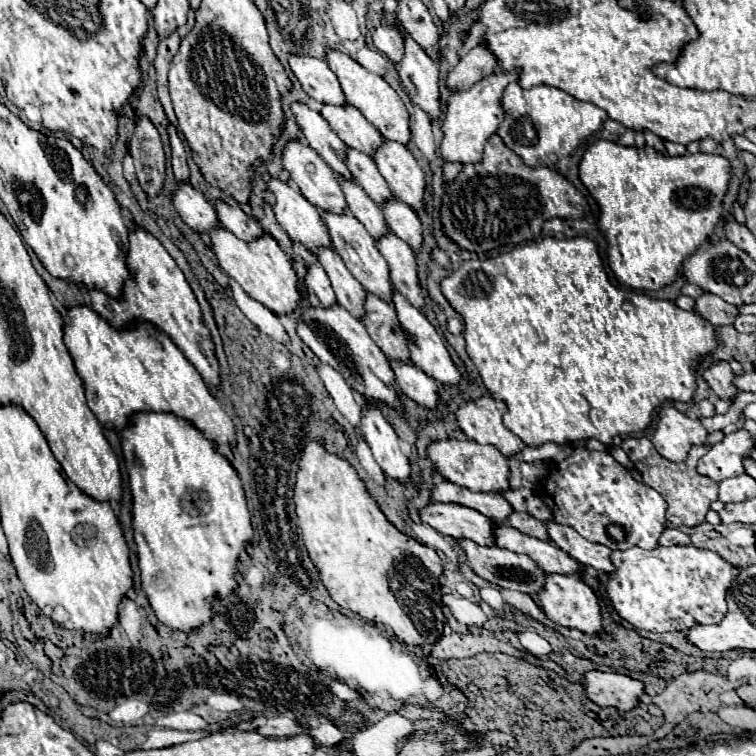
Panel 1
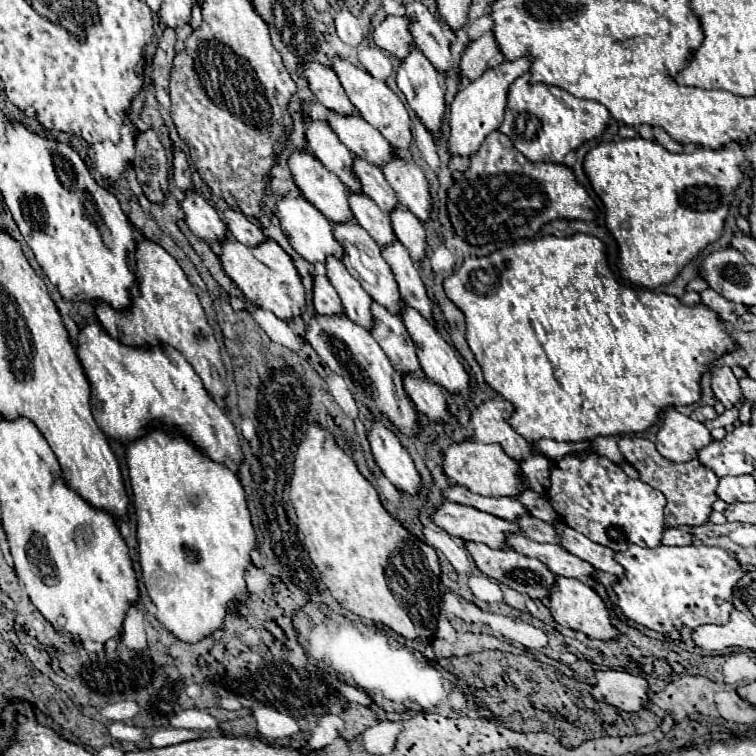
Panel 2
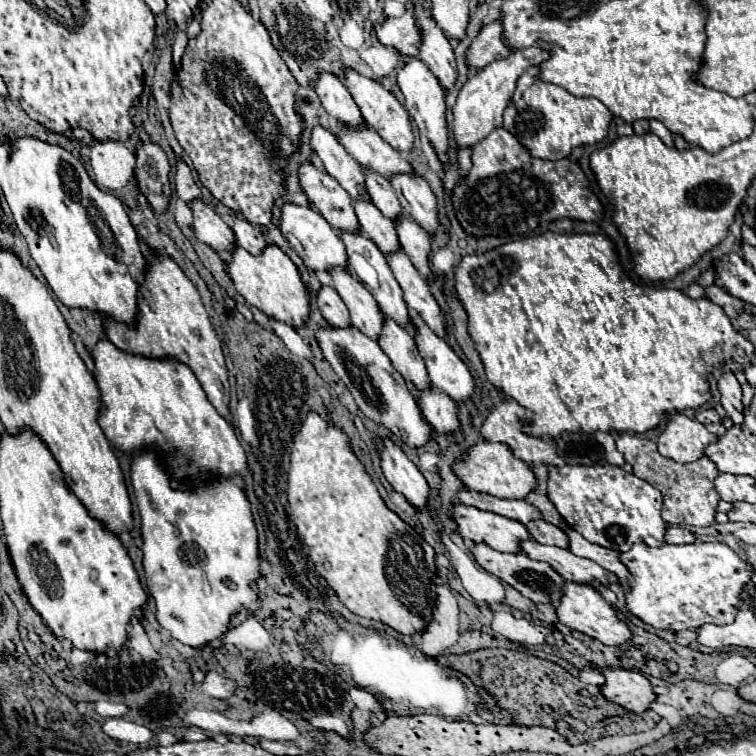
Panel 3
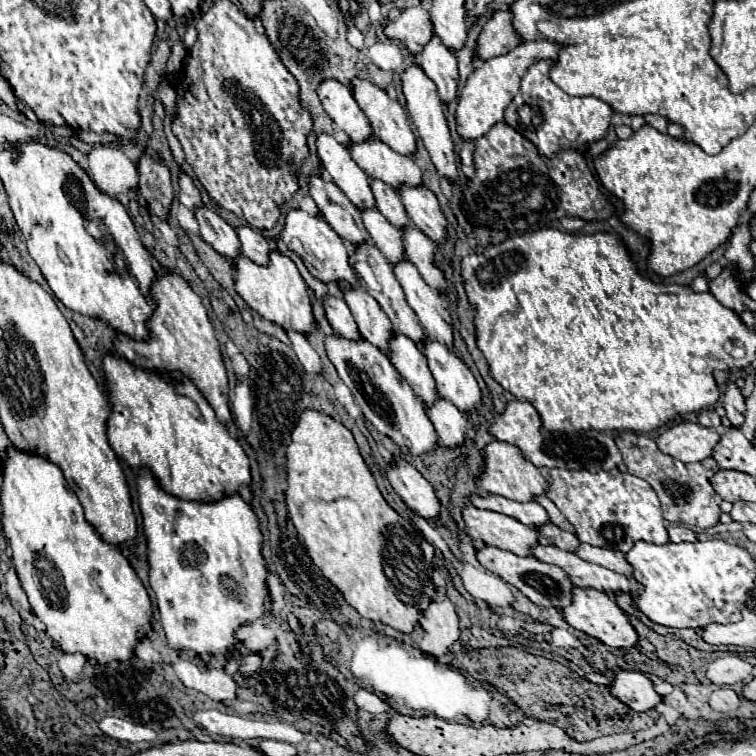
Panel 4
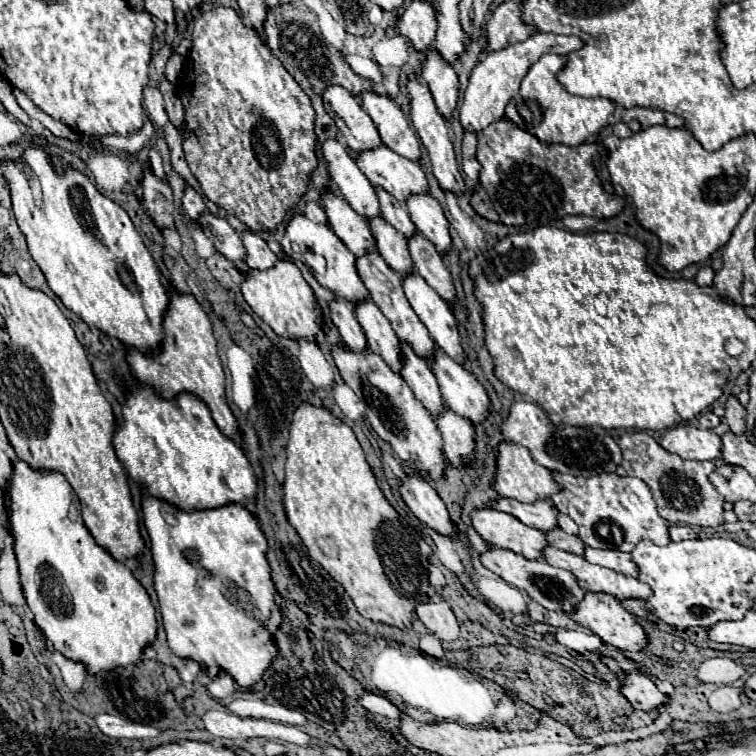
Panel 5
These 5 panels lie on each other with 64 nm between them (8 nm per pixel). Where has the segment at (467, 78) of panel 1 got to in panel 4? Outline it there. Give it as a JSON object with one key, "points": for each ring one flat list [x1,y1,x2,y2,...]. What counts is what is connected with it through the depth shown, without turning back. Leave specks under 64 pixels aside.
{"points":[[500,10,490,16,484,30,480,32,474,56,478,60,490,60,494,56,512,52,518,44,520,44,520,36,516,36,516,32,512,32,510,12]]}

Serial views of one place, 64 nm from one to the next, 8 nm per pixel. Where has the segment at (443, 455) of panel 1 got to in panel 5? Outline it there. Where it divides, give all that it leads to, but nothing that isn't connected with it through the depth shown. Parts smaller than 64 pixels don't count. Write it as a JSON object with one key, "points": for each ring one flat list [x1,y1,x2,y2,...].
{"points":[[500,442,496,448,496,476,494,476,492,488,500,496,514,498,518,502,544,500,544,498,550,498,554,492,560,490,560,488,556,488,556,482,552,480,552,472,548,468,536,464,524,446,508,444,508,442]]}

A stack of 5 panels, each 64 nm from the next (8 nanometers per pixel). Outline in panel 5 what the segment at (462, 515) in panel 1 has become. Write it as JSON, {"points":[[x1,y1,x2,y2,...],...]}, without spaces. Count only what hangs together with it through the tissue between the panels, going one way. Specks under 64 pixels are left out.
{"points":[[478,508,470,514,474,530,490,544,508,548,524,558,542,558,542,550,548,546,544,532,522,524,518,518,492,508]]}

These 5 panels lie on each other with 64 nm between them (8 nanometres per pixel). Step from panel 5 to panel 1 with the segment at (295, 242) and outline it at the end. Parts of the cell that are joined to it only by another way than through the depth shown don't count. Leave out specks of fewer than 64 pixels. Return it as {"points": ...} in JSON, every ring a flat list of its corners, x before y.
{"points":[[268,172,262,174,262,180,276,198,276,220,292,240,302,242,312,254,316,254,316,248,320,246,330,246,330,236,320,220,320,210,302,196,294,182,282,182]]}

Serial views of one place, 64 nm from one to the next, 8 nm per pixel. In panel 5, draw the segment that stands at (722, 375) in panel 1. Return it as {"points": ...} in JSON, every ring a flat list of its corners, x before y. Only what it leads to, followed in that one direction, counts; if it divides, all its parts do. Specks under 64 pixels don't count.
{"points":[[730,394,728,400,726,400,726,422,730,426,730,430,734,434,740,434,744,432,744,424,746,424,746,408,740,404,738,396]]}

